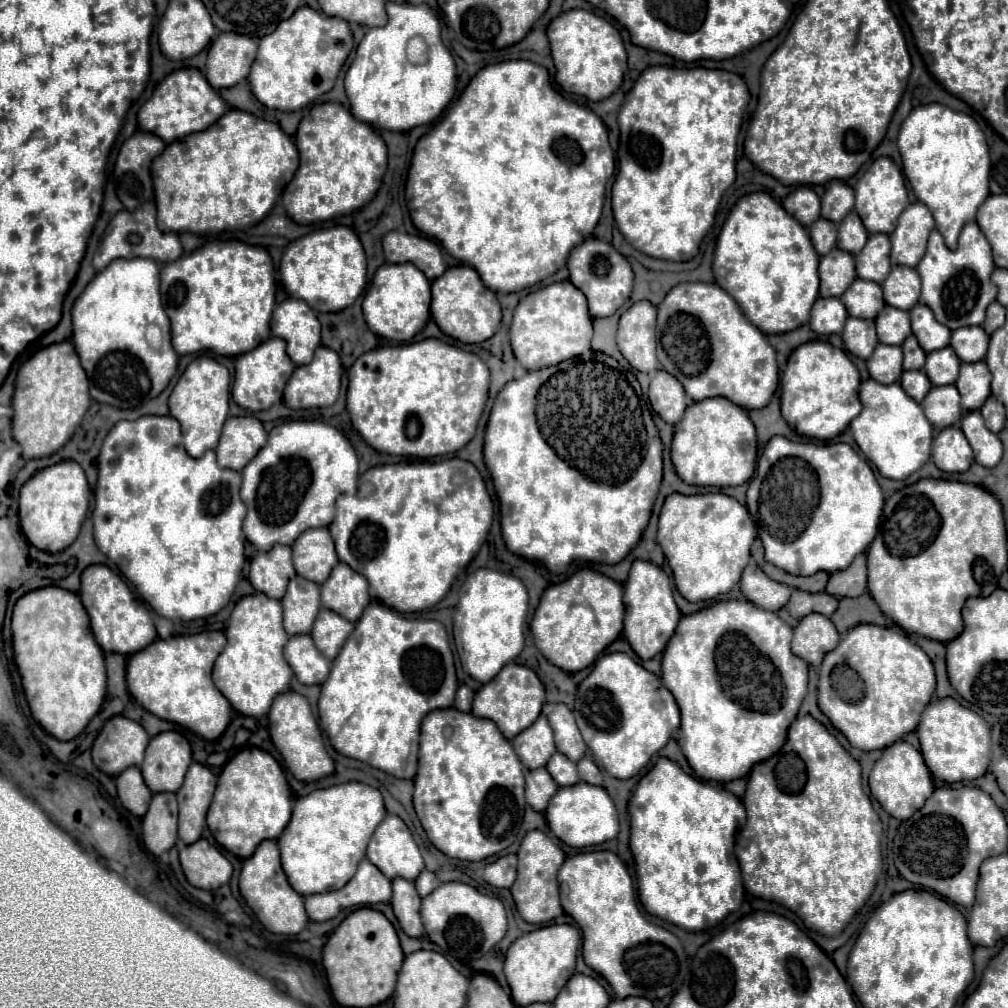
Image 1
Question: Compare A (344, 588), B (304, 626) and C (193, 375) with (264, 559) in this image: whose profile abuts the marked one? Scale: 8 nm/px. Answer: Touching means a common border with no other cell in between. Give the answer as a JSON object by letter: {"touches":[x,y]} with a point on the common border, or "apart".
{"A":"apart","B":{"touches":[287,586]},"C":"apart"}

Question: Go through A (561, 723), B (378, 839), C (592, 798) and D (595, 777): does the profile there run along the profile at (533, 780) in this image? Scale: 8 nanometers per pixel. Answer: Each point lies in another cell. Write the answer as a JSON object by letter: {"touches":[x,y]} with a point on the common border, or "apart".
{"A":"apart","B":"apart","C":{"touches":[550,799]},"D":"apart"}

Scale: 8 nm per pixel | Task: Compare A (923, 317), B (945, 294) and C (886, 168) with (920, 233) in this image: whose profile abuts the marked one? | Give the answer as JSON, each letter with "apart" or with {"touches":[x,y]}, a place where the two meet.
{"A":"apart","B":{"touches":[925,248]},"C":{"touches":[898,216]}}

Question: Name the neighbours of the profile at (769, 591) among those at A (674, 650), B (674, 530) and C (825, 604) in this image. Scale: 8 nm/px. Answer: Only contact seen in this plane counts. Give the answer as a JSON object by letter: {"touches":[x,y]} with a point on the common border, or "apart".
{"A":{"touches":[759,606]},"B":{"touches":[742,571]},"C":{"touches":[789,598]}}

